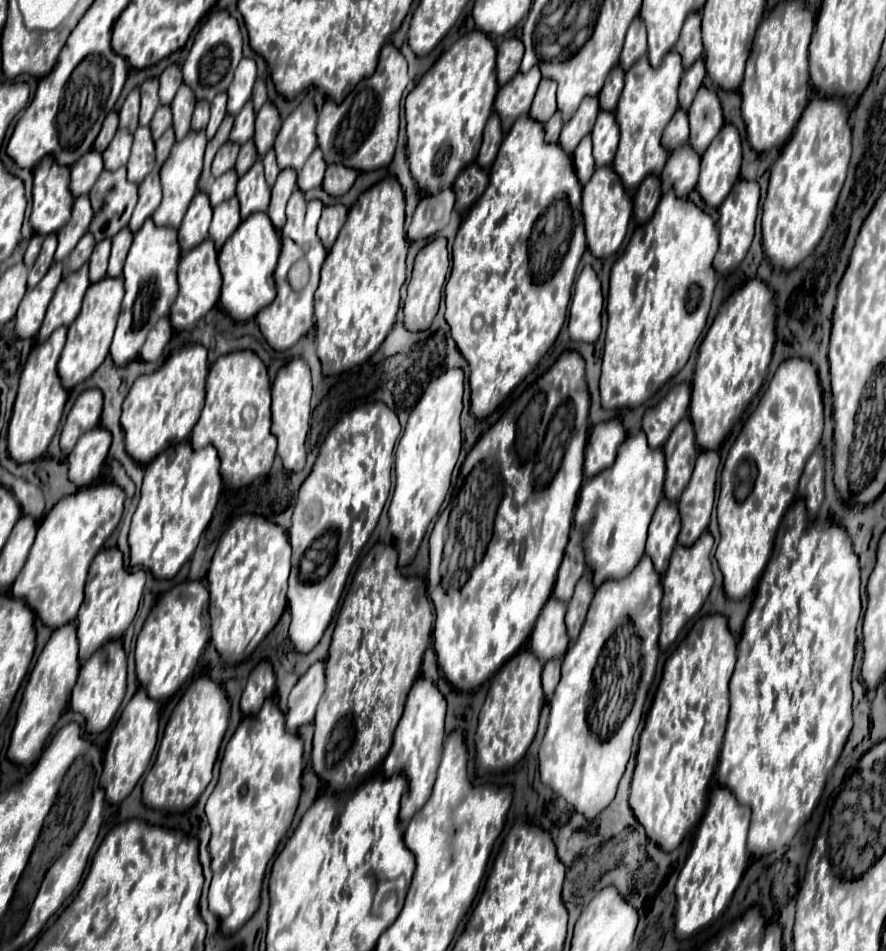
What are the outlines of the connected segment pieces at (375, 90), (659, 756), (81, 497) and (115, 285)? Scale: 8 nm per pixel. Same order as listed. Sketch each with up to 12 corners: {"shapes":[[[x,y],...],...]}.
{"shapes":[[[387,42],[373,76],[317,122],[325,162],[387,166],[407,82]],[[709,614],[665,662],[629,804],[675,850],[705,810],[737,642]],[[121,486],[63,496],[11,594],[45,626],[75,620],[89,564],[123,514]],[[123,280],[87,288],[57,366],[65,388],[109,354]]]}

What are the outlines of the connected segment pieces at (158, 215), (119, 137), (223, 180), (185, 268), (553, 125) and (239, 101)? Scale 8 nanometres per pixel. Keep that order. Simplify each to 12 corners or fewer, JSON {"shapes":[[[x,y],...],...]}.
{"shapes":[[[205,130],[177,140],[161,166],[157,226],[177,228],[197,192]],[[119,128],[103,152],[107,170],[127,164],[131,132]],[[237,172],[215,178],[209,198],[211,206],[235,196]],[[209,238],[181,254],[169,320],[191,330],[221,290]],[[561,112],[551,116],[545,124],[547,142],[559,140],[559,130],[563,126]],[[241,58],[229,86],[227,112],[235,116],[251,98],[255,60]]]}

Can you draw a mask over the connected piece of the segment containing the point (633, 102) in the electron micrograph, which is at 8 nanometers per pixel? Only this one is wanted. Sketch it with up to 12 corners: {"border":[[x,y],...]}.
{"border":[[677,50],[625,72],[613,168],[627,190],[659,176],[679,108]]}

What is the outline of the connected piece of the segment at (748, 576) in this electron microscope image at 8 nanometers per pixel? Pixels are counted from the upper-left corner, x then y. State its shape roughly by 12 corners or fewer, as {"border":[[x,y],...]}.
{"border":[[779,364],[721,472],[715,558],[743,600],[823,432],[817,370]]}

